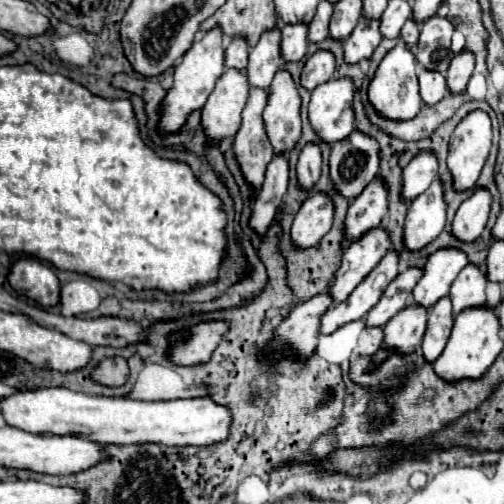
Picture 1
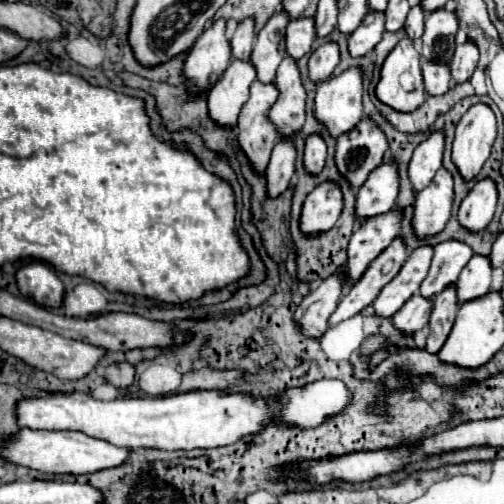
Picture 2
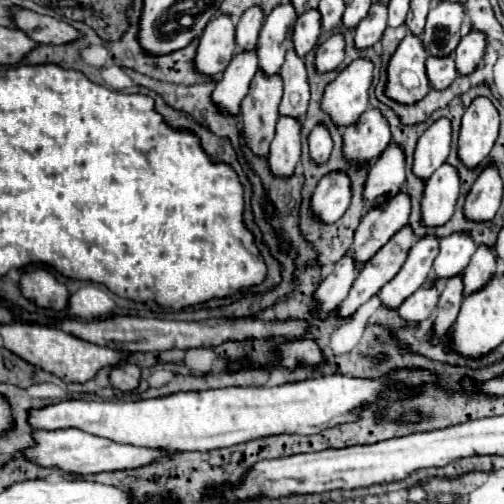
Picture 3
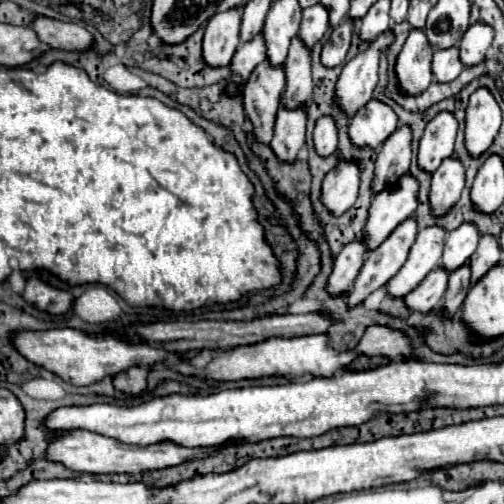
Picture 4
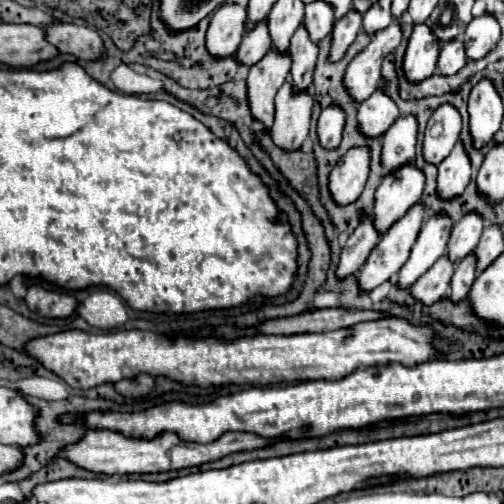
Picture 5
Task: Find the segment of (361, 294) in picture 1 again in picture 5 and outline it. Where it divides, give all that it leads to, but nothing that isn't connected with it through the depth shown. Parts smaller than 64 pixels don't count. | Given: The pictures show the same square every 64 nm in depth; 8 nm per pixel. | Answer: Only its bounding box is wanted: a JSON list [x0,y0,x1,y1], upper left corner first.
[358,202,426,292]

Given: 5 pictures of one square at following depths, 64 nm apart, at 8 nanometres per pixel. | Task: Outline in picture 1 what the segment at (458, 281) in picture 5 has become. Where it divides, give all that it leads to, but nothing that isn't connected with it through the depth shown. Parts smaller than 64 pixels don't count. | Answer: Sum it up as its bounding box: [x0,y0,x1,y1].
[422,296,454,362]

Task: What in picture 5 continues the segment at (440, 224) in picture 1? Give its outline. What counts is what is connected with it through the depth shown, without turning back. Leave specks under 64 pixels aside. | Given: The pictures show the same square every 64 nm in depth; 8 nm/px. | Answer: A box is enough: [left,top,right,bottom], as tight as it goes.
[438,140,470,198]

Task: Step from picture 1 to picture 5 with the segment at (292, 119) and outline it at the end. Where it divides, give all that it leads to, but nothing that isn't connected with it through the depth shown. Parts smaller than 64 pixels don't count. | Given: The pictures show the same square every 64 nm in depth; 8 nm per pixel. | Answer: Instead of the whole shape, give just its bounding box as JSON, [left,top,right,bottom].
[290,24,318,88]

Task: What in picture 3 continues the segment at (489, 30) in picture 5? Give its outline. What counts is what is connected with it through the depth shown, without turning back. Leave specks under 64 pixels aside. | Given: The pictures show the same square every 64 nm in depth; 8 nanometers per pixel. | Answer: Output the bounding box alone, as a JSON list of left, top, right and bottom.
[456,30,486,74]

